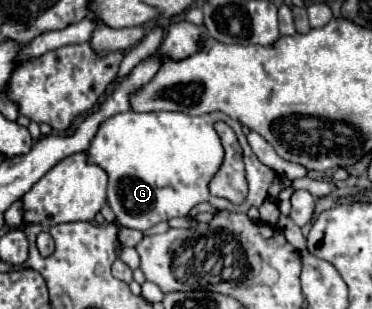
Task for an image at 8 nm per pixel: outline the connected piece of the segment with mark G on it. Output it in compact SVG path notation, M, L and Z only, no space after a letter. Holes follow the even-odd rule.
M165 111L119 113L99 127L89 147L89 161L103 167L109 175L107 197L119 225L139 231L147 231L149 227L173 217L187 217L187 213L203 201L211 203L217 211L247 213L253 205L259 207L267 199L269 185L277 179L277 173L263 165L251 151L241 131L241 123L225 113L205 113L197 117ZM217 121L225 121L229 127L233 127L243 147L249 179L249 195L243 205L233 205L209 193L209 181L223 163L223 145L215 131Z

